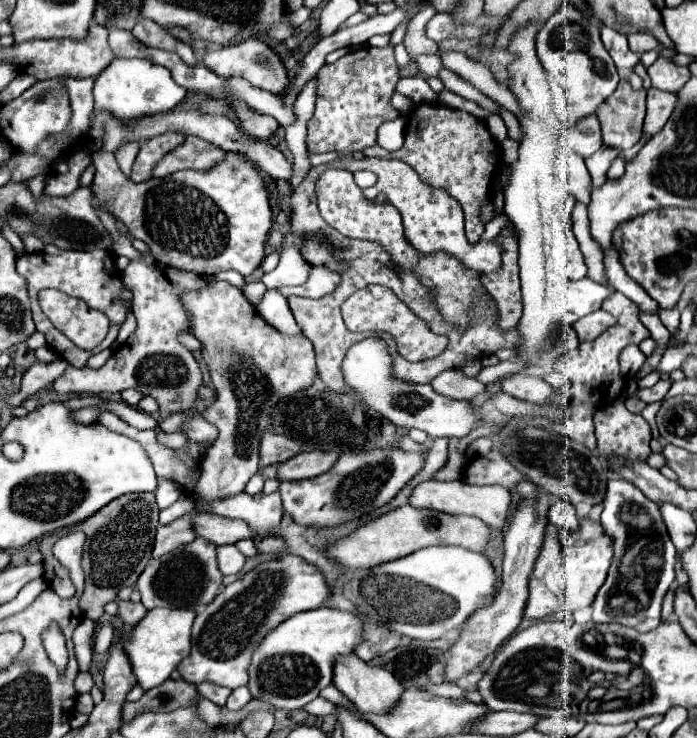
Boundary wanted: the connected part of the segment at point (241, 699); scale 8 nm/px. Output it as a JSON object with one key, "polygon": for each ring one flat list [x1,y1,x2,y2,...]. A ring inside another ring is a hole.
{"polygon":[[246,686,244,688,236,688,236,690,232,690,230,698,226,700,225,707,229,710,239,710,242,706,246,706,250,700,252,700,252,696,250,696]]}

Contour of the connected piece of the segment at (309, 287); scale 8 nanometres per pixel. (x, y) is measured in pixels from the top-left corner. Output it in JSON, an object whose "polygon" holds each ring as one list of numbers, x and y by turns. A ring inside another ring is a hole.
{"polygon":[[310,266,310,276,304,284,300,286,284,286,284,288,278,288,278,292,282,296,308,296,308,298,320,298,328,292,332,292,340,282,340,276,326,268,326,266]]}

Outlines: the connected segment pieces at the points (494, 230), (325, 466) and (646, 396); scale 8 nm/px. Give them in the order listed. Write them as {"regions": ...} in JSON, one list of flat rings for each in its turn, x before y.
{"regions":[[[500,214,500,216,496,216,490,224,486,224,486,228,484,228,484,232,482,232,482,236,480,236,480,240,494,240,498,234,500,234,500,228,504,226,504,222,508,222,509,219,504,214]],[[300,452,278,466,278,480,306,480,328,472,338,460,336,452]],[[660,380,656,386,652,388,644,388,644,390,638,390,638,396,646,402,646,404,652,404,652,402,658,402,658,400,664,400,664,396,668,394,672,386,672,380]]]}

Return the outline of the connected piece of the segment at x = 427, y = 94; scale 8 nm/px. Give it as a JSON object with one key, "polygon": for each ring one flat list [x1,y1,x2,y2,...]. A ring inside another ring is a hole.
{"polygon":[[414,76,414,78,400,78,396,84,396,90,408,98,412,98,416,104,420,102,434,102,438,94,428,86,426,78]]}

